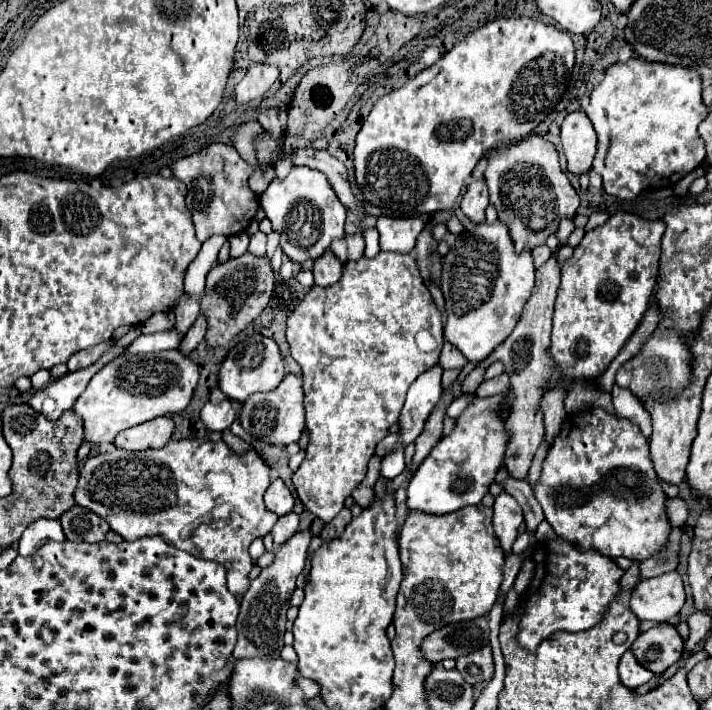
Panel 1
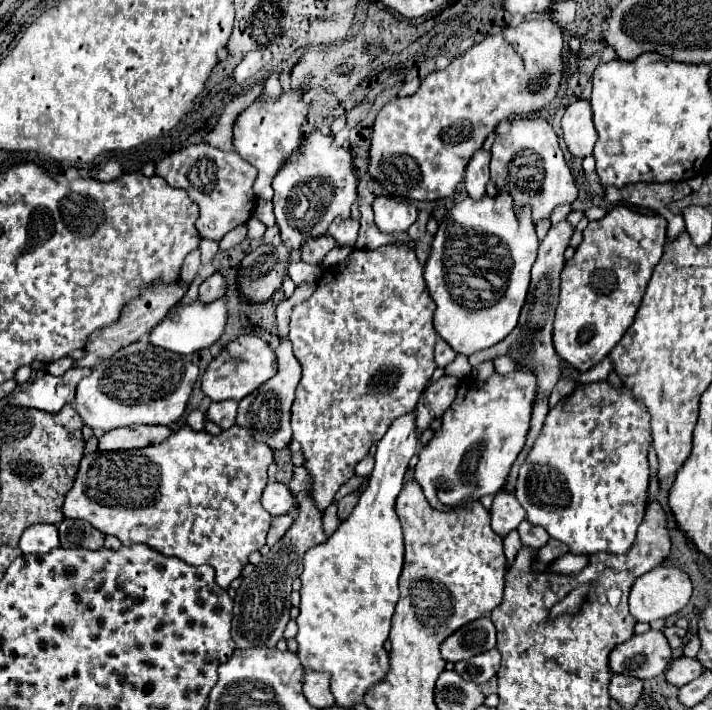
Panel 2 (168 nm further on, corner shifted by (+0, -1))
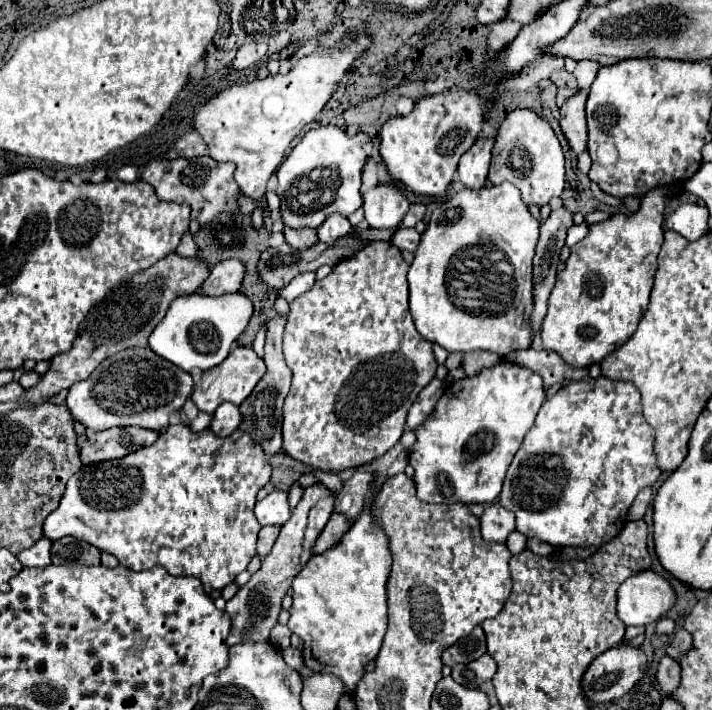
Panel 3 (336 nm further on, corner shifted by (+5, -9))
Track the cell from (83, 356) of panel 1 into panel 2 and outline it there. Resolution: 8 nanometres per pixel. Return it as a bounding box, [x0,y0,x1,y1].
[46,357,72,375]

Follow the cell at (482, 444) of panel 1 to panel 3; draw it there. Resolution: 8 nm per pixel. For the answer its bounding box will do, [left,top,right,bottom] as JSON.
[409,361,545,505]

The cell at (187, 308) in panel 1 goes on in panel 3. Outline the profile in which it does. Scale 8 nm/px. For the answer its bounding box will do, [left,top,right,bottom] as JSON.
[177,233,197,259]

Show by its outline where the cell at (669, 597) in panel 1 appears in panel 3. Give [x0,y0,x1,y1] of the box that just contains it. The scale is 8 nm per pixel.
[617,571,675,625]

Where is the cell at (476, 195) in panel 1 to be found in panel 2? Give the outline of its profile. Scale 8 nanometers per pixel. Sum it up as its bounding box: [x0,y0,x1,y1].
[464,147,490,199]

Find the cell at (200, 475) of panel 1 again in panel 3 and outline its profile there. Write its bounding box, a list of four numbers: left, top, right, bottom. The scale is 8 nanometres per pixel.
[43,423,271,595]

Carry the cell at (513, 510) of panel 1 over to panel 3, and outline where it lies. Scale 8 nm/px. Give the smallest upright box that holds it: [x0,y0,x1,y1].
[481,503,515,543]

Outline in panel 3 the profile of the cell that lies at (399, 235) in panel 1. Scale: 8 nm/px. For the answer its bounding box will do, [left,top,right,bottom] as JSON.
[363,185,409,229]

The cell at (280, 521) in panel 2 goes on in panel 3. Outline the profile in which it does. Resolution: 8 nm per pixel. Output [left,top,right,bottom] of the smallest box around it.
[257,525,281,557]

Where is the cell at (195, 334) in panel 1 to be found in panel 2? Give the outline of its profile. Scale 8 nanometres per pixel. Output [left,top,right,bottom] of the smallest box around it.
[200,271,226,303]

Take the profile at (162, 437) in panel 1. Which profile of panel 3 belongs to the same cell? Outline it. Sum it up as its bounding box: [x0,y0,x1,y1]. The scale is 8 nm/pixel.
[81,427,159,463]

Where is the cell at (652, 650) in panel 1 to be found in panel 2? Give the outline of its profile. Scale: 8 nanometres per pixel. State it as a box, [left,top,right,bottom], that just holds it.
[610,631,672,681]

